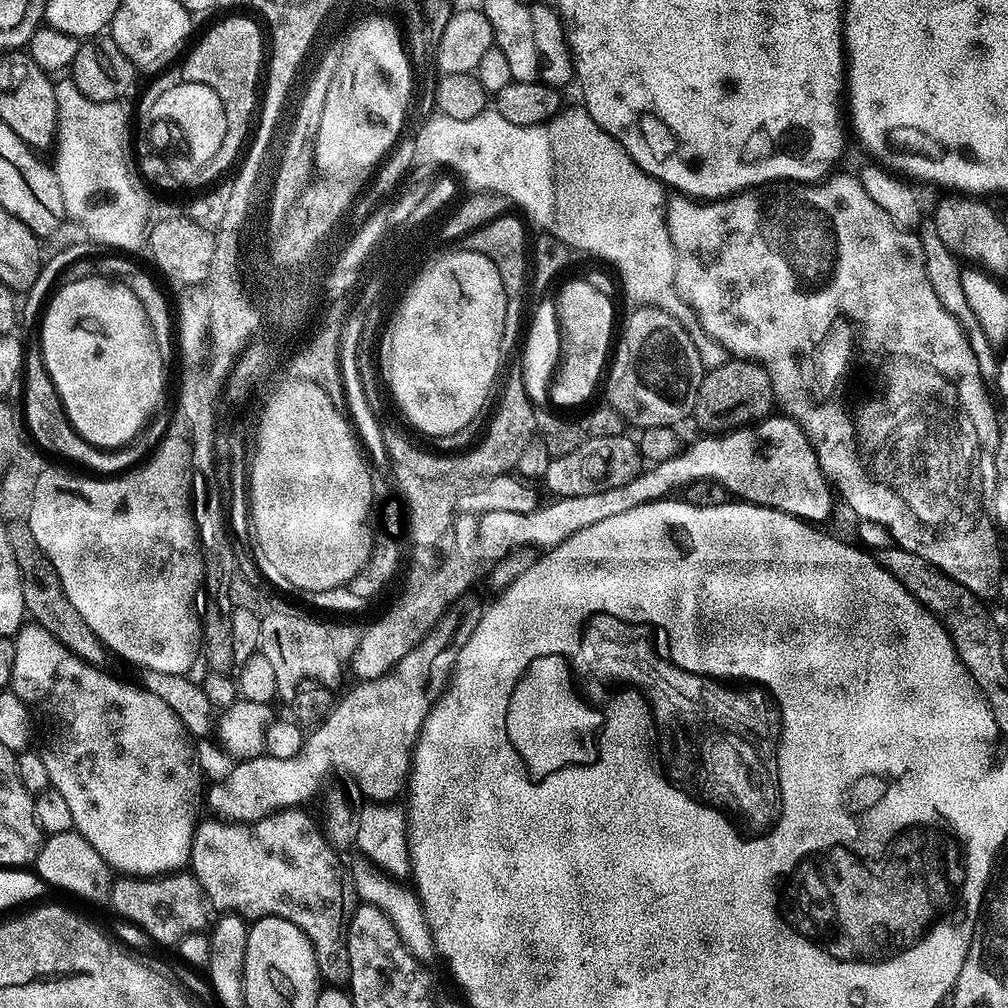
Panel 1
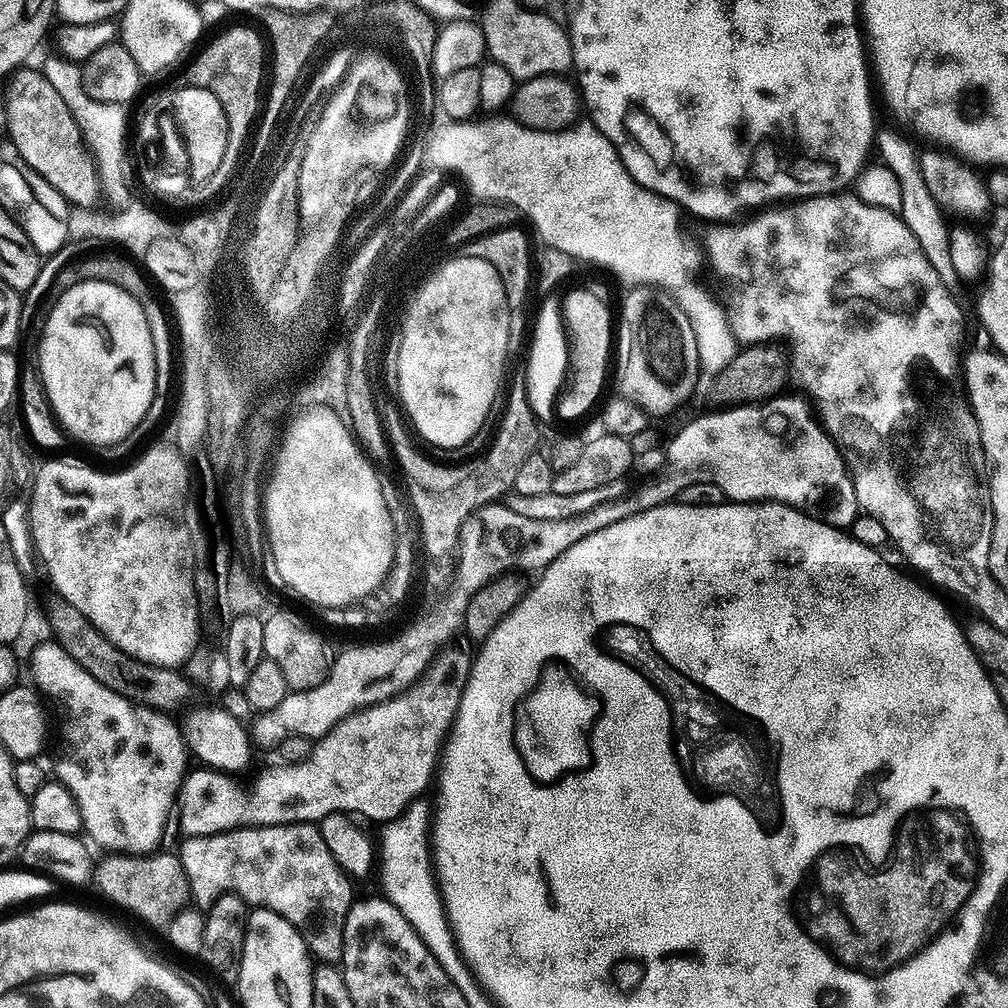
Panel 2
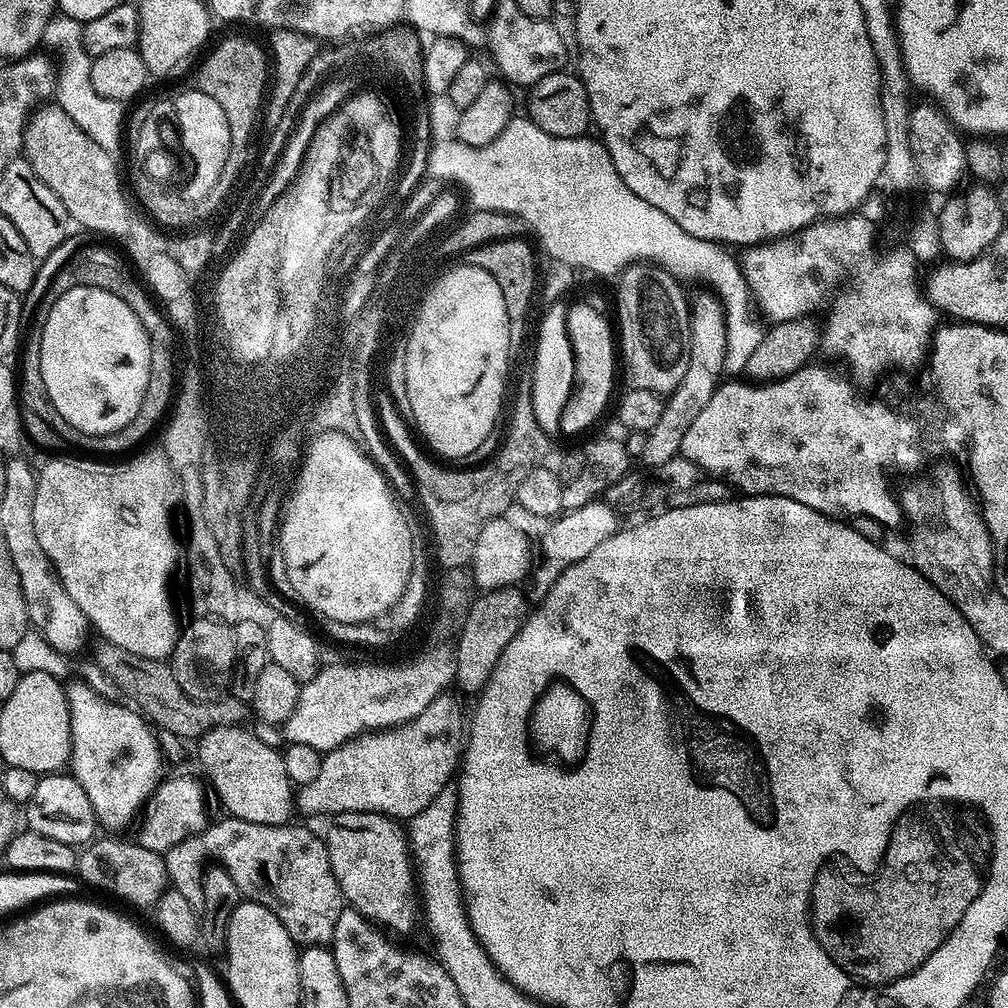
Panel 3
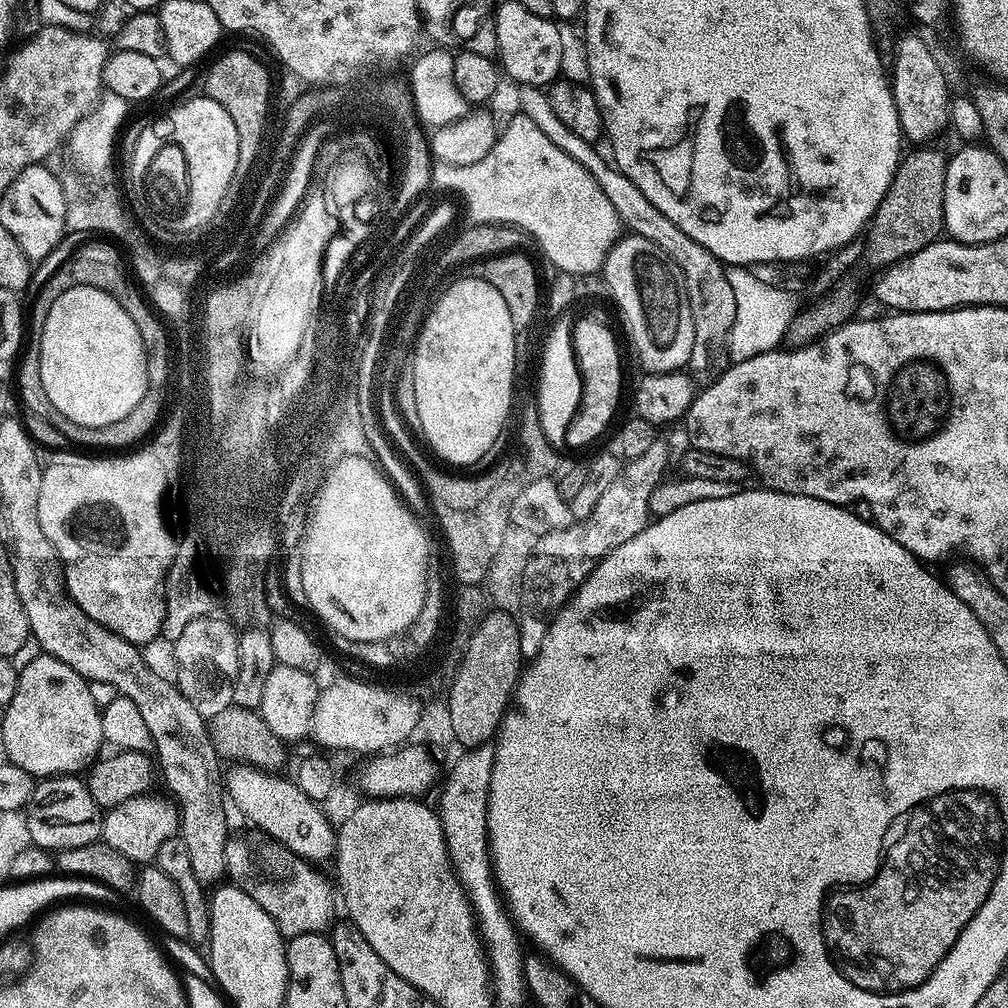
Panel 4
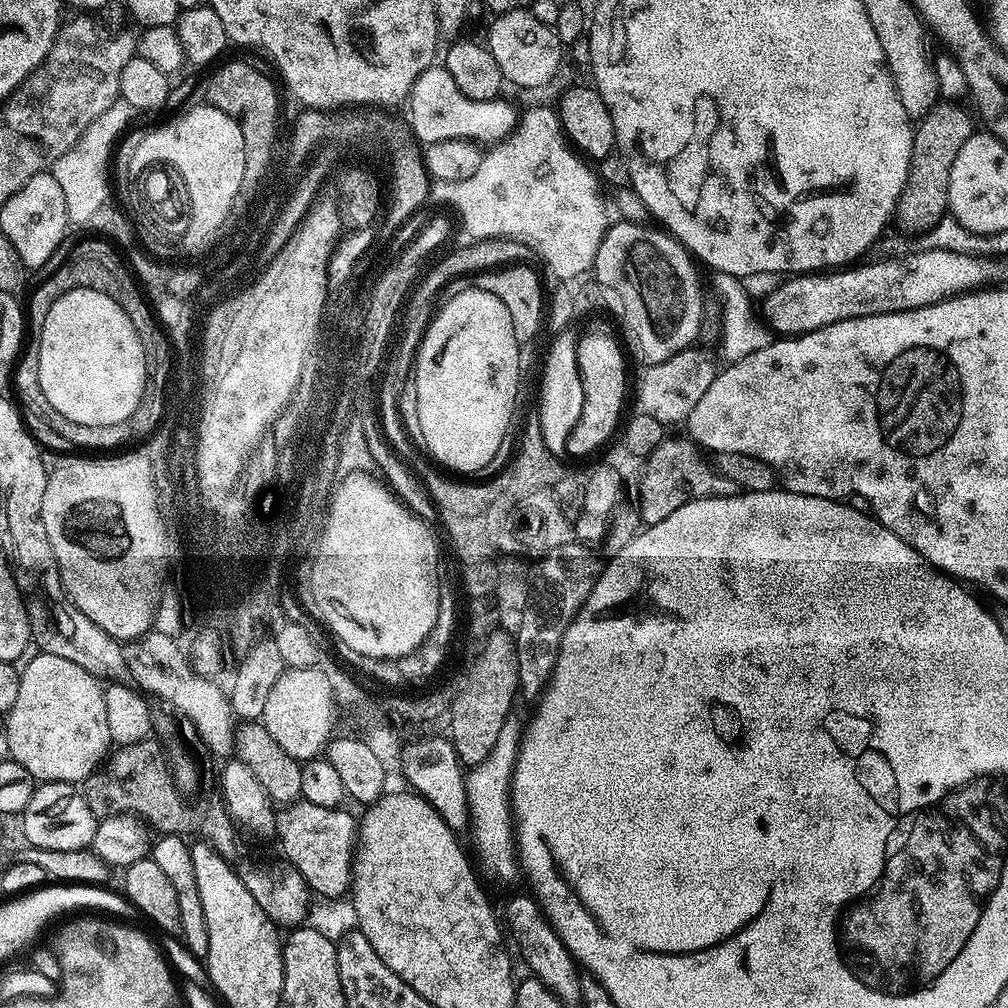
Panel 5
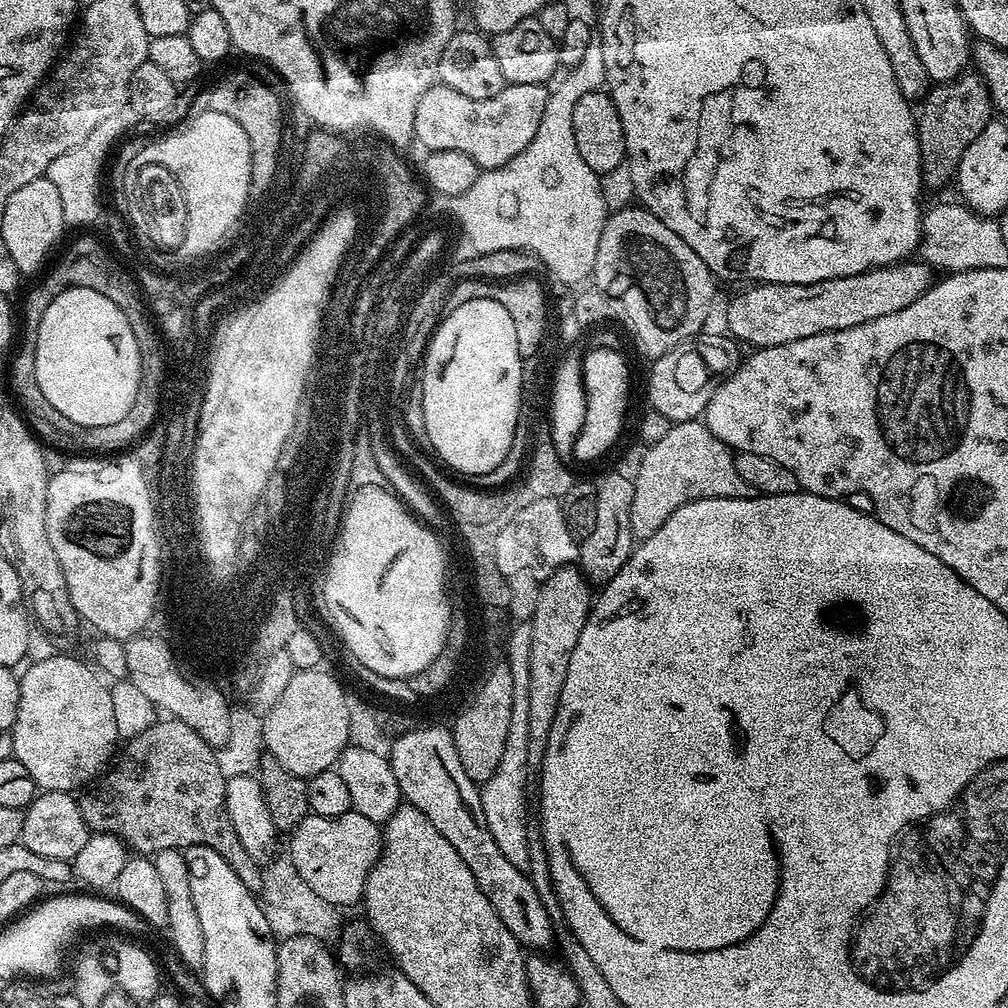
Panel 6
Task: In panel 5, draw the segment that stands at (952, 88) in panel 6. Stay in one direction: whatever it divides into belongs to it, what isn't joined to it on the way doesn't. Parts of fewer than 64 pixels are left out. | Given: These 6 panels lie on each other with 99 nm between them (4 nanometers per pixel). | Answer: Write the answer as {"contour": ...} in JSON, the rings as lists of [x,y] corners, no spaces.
{"contour":[[[940,102],[915,125],[912,133],[912,157],[908,181],[896,203],[895,219],[904,232],[921,234],[930,231],[948,212],[950,170],[966,138],[974,131],[972,120],[956,102]]]}

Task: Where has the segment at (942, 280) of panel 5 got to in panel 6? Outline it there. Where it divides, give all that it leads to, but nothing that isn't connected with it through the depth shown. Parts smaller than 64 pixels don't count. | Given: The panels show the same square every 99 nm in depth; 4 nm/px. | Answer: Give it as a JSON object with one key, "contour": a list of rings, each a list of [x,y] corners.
{"contour":[[[923,262],[912,263],[889,264],[886,268],[872,268],[862,274],[813,284],[753,283],[729,302],[724,320],[729,330],[742,343],[752,344],[753,349],[782,346],[823,332],[850,330],[850,326],[906,310],[910,302],[926,294],[930,268]]]}

